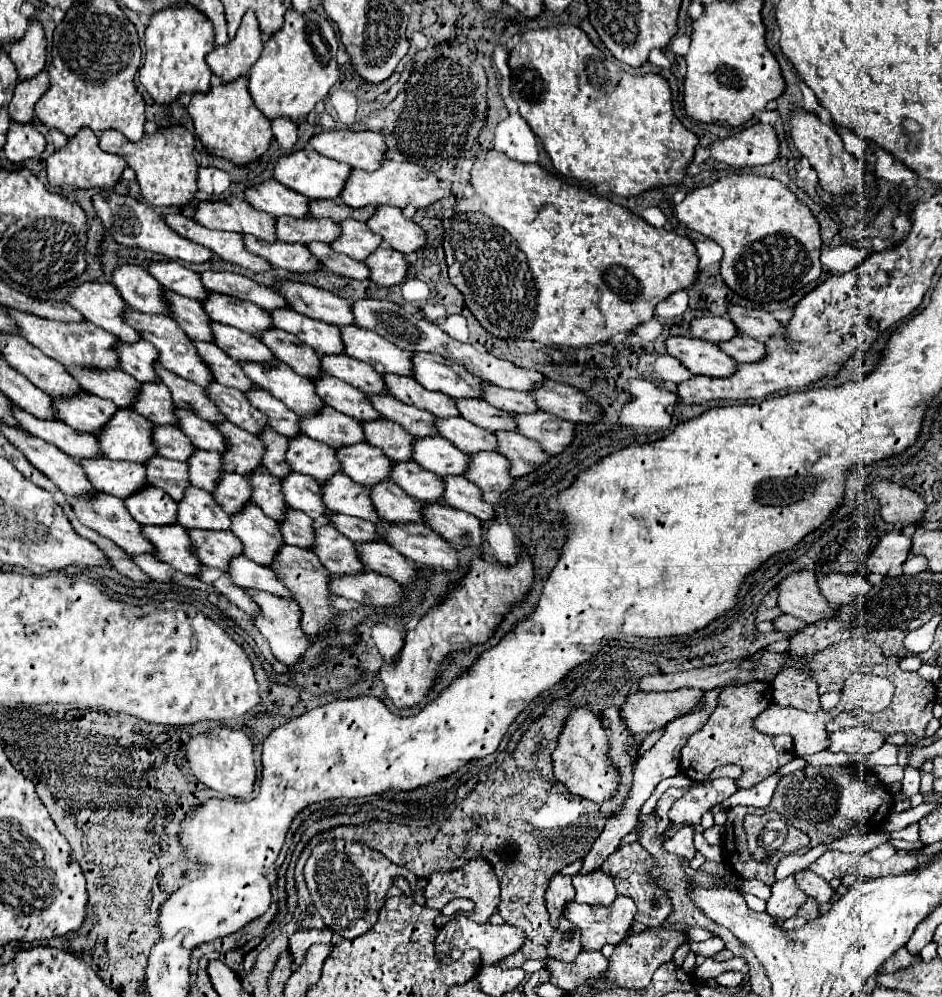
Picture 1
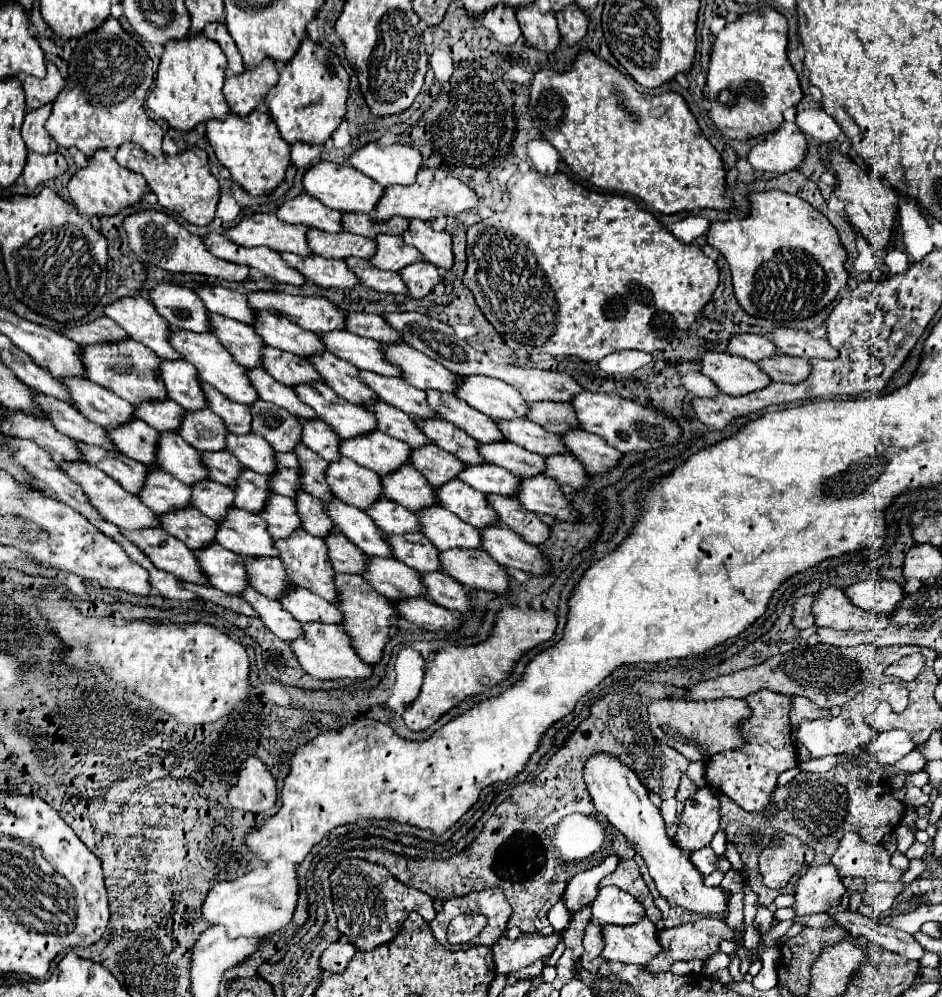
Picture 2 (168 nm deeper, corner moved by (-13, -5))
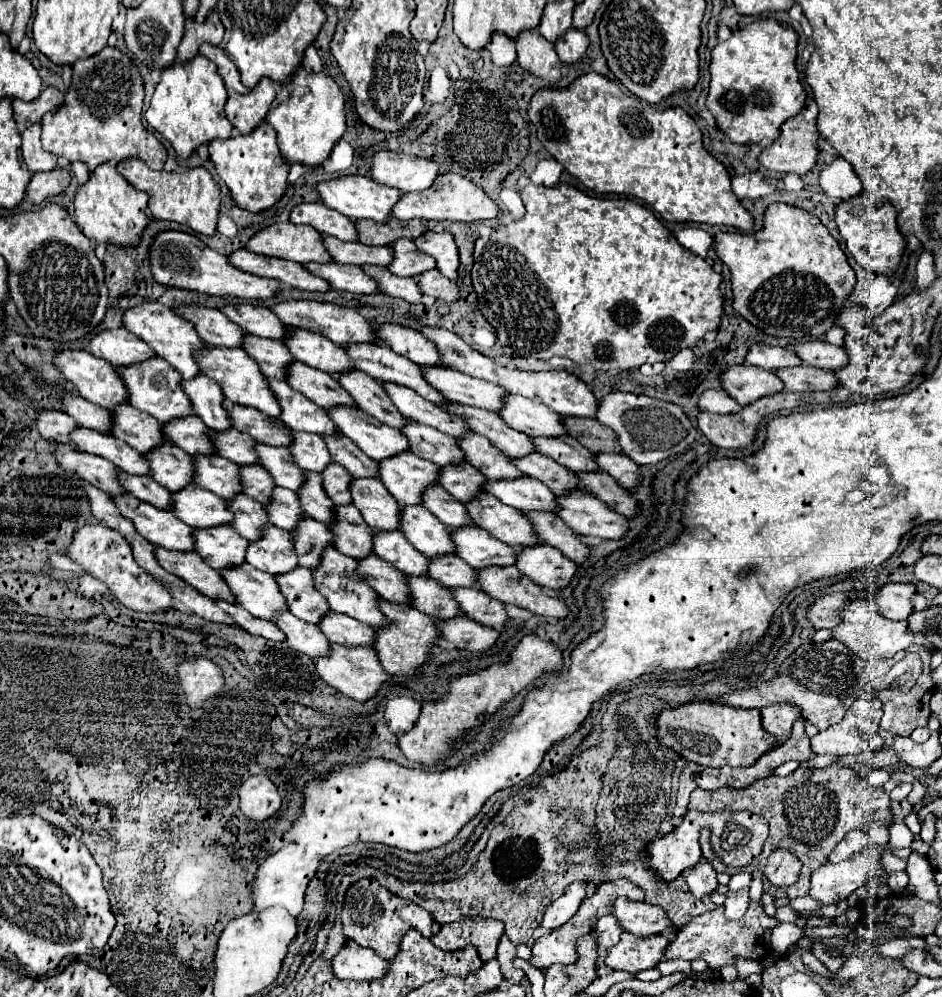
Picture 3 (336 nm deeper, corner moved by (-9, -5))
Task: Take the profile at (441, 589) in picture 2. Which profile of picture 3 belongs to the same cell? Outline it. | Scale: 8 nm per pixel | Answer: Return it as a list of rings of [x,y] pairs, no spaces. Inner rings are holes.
[[[478,588],[452,590],[452,594],[468,618],[472,618],[484,626],[490,626],[494,630],[502,630],[506,626],[508,614],[500,600],[484,594]]]

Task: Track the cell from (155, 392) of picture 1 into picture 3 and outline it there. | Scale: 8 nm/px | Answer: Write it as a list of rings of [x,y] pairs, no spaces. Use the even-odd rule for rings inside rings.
[[[232,428],[232,430],[226,430],[224,434],[214,434],[210,430],[210,436],[212,436],[212,442],[222,458],[228,458],[240,466],[258,464],[258,454],[254,448],[256,442],[246,432]]]

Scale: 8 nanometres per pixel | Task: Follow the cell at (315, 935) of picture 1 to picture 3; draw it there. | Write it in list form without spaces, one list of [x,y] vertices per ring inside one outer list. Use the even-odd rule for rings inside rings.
[[[344,946],[332,960],[334,976],[340,980],[380,980],[388,974],[390,962],[380,958],[370,948]]]

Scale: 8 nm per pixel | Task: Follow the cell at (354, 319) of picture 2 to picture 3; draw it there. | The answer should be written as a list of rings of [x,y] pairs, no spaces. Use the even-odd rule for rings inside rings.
[[[380,326],[376,334],[380,334],[382,344],[390,346],[396,354],[406,356],[418,366],[444,366],[438,346],[418,330],[408,330],[404,326]]]

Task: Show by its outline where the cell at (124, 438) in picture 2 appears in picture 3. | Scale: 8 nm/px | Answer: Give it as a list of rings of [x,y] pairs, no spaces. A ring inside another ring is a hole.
[[[162,442],[156,450],[146,454],[152,478],[170,492],[180,492],[194,484],[194,458],[172,442]]]

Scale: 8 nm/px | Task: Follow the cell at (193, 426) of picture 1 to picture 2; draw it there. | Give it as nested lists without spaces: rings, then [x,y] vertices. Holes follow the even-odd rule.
[[[226,434],[226,450],[250,470],[256,470],[260,474],[272,474],[272,470],[276,470],[276,462],[272,462],[274,450],[264,438],[256,434]]]

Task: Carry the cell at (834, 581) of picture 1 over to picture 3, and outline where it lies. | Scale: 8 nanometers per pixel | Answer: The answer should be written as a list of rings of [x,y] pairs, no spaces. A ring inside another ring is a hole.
[[[886,584],[878,590],[876,604],[880,608],[880,614],[884,614],[888,620],[906,620],[914,608],[912,608],[912,596],[916,592],[914,584]]]

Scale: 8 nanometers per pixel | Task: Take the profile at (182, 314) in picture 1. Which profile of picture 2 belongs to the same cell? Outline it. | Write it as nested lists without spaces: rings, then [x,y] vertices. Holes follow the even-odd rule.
[[[208,314],[210,332],[216,334],[220,344],[232,354],[232,358],[242,366],[260,366],[260,336],[252,326],[224,318],[220,314]]]

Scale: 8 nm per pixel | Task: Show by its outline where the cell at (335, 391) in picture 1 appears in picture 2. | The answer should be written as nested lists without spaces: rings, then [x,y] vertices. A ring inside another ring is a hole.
[[[372,402],[368,406],[364,406],[368,412],[372,414],[378,414],[376,420],[378,420],[378,430],[392,436],[392,438],[398,438],[402,442],[406,442],[408,446],[416,448],[416,446],[424,446],[428,444],[430,440],[416,428],[414,420],[404,414],[402,410],[396,410],[394,406],[388,406],[386,402]]]

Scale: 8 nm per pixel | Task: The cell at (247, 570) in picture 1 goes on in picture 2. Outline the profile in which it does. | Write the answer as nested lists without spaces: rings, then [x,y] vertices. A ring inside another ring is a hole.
[[[290,586],[282,592],[280,600],[284,610],[288,610],[298,622],[330,622],[330,624],[340,624],[340,610],[336,606],[316,594],[312,594],[306,588]]]

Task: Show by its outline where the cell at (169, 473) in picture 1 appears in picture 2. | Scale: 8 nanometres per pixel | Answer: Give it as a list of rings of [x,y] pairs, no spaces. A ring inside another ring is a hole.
[[[198,480],[190,484],[192,498],[190,504],[196,506],[204,516],[210,518],[222,518],[224,508],[232,506],[232,490],[224,484],[212,482],[212,480]]]

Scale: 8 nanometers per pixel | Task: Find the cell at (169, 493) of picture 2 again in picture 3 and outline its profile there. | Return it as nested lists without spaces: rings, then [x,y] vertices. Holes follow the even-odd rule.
[[[188,486],[186,490],[174,492],[172,514],[194,528],[228,526],[234,520],[228,502],[200,486]]]

